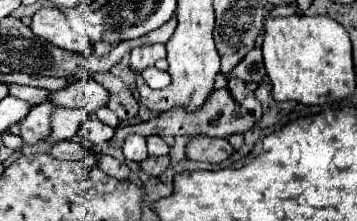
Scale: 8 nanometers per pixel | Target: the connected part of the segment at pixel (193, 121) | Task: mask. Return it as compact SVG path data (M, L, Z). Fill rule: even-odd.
M230 79L226 87L216 89L208 97L208 101L202 105L202 109L198 109L194 113L190 113L186 109L170 109L170 111L162 113L158 119L144 121L144 123L138 123L138 125L126 125L124 129L116 129L116 135L114 135L114 139L110 139L110 143L114 147L122 147L130 133L138 133L142 137L150 137L150 135L160 135L160 137L168 137L168 135L224 137L224 135L232 135L232 133L246 133L246 131L250 131L260 117L262 117L262 107L254 99L254 93L246 89L244 81Z

